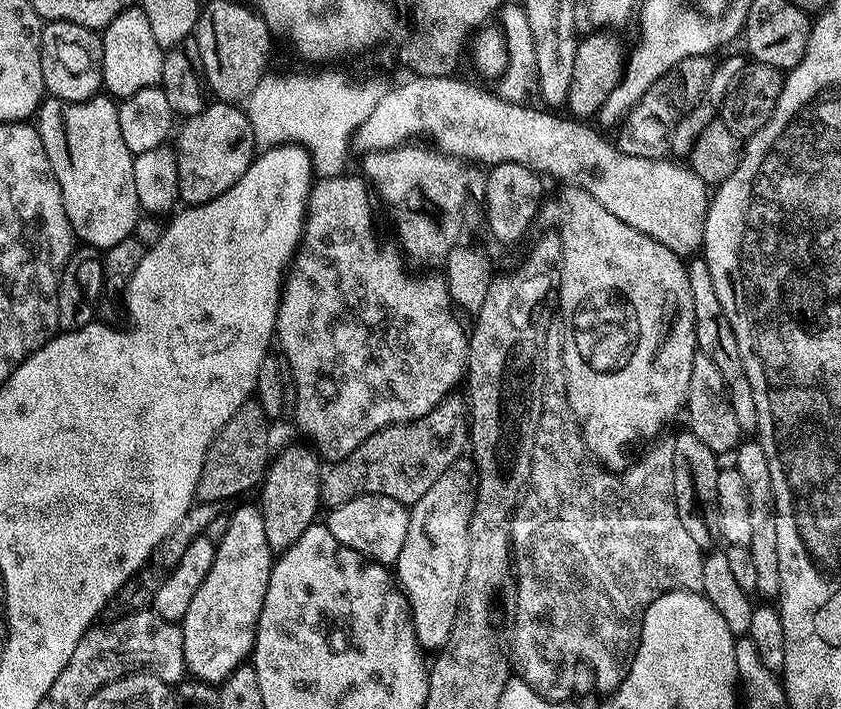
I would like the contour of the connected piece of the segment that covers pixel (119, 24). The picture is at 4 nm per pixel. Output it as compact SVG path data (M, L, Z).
M139 6L128 8L114 22L103 29L102 39L102 74L103 91L112 98L123 98L138 94L138 90L155 88L162 78L162 62L165 49L158 46L150 30L150 21Z

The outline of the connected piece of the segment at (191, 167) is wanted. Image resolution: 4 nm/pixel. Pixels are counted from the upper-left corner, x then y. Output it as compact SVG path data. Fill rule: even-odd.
M212 102L198 115L187 117L179 125L174 140L178 158L178 186L185 205L205 204L218 194L226 194L257 159L258 145L247 111L232 102Z

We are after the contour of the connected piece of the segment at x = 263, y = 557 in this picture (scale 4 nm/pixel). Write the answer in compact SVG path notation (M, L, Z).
M255 503L244 504L230 512L226 538L216 544L214 566L210 566L206 582L198 586L198 594L194 594L180 624L186 666L195 679L219 686L239 664L245 663L251 657L252 647L256 645L256 623L266 598L266 586L270 582L273 563L274 553L270 542L266 542L266 529L259 507Z

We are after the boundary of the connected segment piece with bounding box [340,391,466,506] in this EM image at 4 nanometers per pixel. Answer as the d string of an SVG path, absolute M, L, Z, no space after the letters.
M451 392L441 404L430 410L430 414L422 414L422 418L405 424L386 426L370 434L370 438L366 438L366 442L362 442L358 450L342 458L340 461L350 466L350 478L362 478L362 496L394 498L405 506L416 504L418 498L422 498L422 494L426 494L426 490L430 490L430 486L434 486L434 482L438 482L438 478L442 478L442 474L446 474L446 470L450 470L450 466L454 466L454 462L465 455L466 420L465 417L464 420L460 417L460 408L462 412L461 393Z

